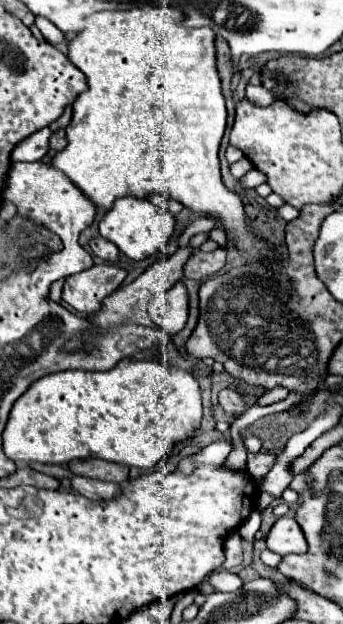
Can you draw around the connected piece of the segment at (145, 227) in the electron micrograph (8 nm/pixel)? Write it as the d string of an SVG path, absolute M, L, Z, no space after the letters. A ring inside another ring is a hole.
M126 196L126 198L118 198L114 202L114 206L108 210L108 214L100 220L98 228L100 228L100 234L106 236L110 242L114 242L120 248L120 252L124 252L128 258L144 260L152 254L164 250L164 246L168 244L168 240L174 234L174 224L176 224L176 220L168 210L154 206L146 198Z

